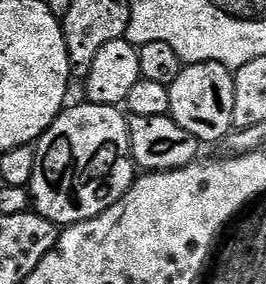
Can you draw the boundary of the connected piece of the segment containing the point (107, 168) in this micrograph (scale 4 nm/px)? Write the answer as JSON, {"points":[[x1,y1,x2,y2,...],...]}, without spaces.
{"points":[[83,102,65,107,60,117,52,123,35,145,34,174,27,189,30,204,36,215,57,226,67,226,98,218,114,202,121,200,136,181,138,169,132,160,128,137,128,116,117,105]]}

